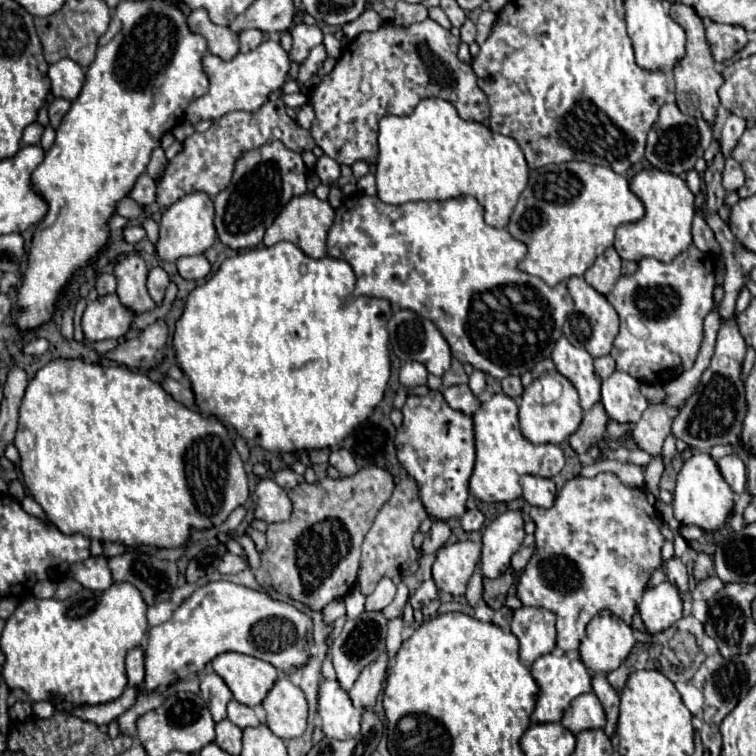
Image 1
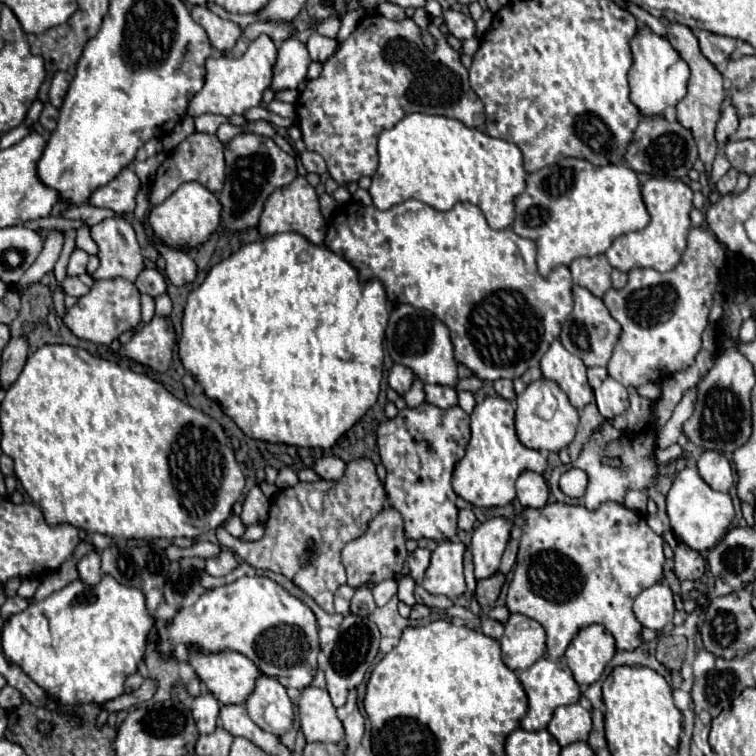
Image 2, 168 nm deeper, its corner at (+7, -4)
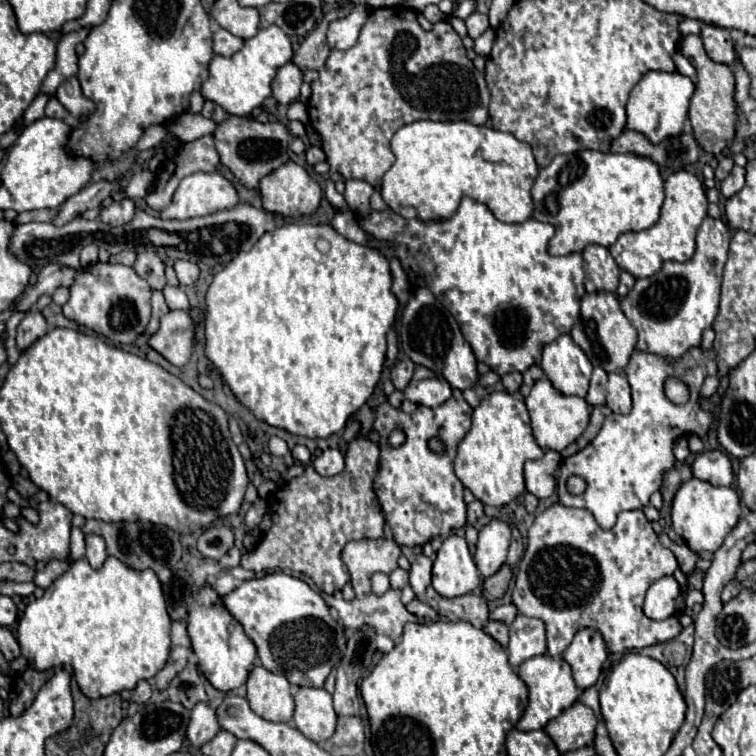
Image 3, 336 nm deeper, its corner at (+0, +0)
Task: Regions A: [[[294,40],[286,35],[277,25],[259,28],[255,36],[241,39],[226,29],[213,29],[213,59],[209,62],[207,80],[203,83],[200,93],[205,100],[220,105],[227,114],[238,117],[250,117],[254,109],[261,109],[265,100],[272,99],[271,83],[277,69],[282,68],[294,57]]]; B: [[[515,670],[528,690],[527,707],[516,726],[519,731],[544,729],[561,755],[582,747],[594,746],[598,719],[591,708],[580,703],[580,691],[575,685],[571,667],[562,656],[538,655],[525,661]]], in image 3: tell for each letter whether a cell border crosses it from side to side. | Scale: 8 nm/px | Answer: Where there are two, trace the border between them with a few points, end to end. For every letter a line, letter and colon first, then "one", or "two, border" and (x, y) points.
A: two, border (244, 39), (239, 48), (229, 56), (214, 54)
B: two, border (578, 699), (557, 716), (551, 718), (543, 728)

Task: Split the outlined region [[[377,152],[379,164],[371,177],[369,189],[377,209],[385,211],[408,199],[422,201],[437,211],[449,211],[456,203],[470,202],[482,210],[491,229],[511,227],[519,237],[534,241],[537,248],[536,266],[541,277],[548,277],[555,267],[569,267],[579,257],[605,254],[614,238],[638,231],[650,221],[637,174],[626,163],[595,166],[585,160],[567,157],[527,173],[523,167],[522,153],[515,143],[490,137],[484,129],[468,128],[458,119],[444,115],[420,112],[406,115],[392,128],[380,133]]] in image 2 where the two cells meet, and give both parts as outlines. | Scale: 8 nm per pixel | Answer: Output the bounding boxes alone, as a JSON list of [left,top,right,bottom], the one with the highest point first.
[[369,112,527,229],[511,157,650,277]]

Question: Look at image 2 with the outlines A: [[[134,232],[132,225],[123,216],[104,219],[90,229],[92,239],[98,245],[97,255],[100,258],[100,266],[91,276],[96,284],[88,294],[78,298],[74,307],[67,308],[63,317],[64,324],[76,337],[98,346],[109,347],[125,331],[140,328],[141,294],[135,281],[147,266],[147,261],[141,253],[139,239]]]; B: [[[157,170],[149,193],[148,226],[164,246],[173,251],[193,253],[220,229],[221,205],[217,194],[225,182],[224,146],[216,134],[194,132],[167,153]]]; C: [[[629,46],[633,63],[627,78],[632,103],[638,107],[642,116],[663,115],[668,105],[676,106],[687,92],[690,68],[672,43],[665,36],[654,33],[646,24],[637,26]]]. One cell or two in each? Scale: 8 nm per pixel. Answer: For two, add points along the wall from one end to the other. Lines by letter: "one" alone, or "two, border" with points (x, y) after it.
A: two, border (96, 280), (120, 277), (134, 282)
B: two, border (216, 194), (199, 182), (188, 181), (183, 182), (162, 202), (151, 206)
C: one

